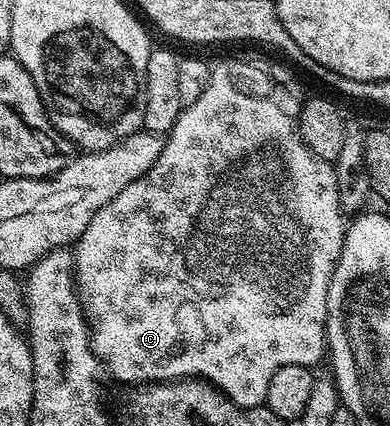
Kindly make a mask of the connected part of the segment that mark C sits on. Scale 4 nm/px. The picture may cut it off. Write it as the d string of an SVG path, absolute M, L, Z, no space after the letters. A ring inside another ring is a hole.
M234 57L231 61L222 61L216 64L210 70L210 78L208 79L208 87L204 87L204 92L200 94L200 99L196 99L196 103L185 106L182 114L176 119L176 123L171 127L168 136L165 138L162 150L160 151L160 159L156 159L156 163L152 163L152 167L144 175L140 175L140 179L136 179L132 183L128 183L128 187L124 187L124 191L120 191L120 195L116 195L116 199L112 199L112 203L104 203L104 207L100 207L100 211L96 211L96 215L92 215L92 223L88 223L88 227L79 235L76 244L73 246L74 254L74 279L78 286L78 298L82 300L82 312L86 315L86 320L90 326L90 345L94 348L94 353L98 356L99 361L108 366L108 373L115 377L118 381L130 381L129 383L149 383L151 381L172 381L175 379L201 379L209 381L211 385L215 385L228 400L237 405L240 409L257 409L263 404L268 395L268 383L272 383L272 375L276 375L276 371L280 367L288 367L289 365L305 365L314 367L318 360L323 360L324 354L327 352L326 344L326 312L328 311L328 283L332 283L332 271L336 267L336 263L342 254L342 244L346 238L347 218L344 216L340 207L340 195L336 187L336 171L331 162L320 159L306 146L304 140L298 133L298 123L295 114L289 113L286 109L301 110L304 104L304 96L302 97L302 89L294 82L294 77L282 65L269 65L266 61L241 61L240 58Z

